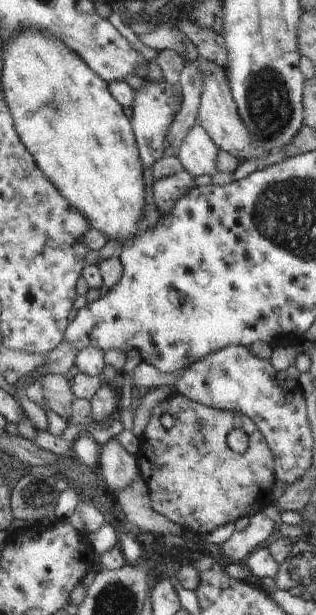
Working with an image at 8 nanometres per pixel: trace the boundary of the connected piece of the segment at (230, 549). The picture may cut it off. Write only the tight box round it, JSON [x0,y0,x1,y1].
[221,511,275,561]

